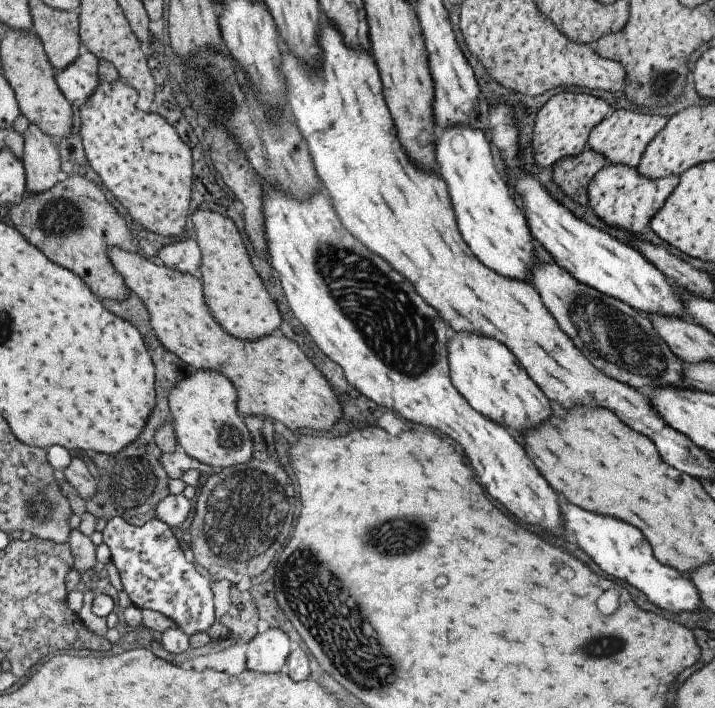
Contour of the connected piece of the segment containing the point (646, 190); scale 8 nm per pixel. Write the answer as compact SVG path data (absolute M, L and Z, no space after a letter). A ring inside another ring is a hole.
M607 163L588 182L586 195L595 216L607 226L627 230L631 234L641 234L648 230L651 217L661 208L665 199L677 184L677 175L667 175L660 179L646 179L634 168Z

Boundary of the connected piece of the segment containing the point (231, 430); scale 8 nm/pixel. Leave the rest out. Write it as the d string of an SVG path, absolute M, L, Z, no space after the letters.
M197 369L178 380L168 392L168 411L170 423L176 438L177 447L187 453L194 462L207 466L232 467L248 462L251 458L252 440L242 416L236 407L236 392L225 375L214 370Z

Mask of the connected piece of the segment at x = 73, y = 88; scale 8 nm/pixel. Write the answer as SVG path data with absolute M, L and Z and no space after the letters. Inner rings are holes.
M81 50L68 67L57 71L54 79L57 88L72 104L87 100L98 85L99 59L87 50Z

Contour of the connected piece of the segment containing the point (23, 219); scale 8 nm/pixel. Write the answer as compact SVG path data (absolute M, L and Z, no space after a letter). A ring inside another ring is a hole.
M73 175L40 193L25 192L21 202L8 205L11 224L49 260L74 272L100 300L120 301L131 293L115 272L106 253L109 247L136 252L125 221L93 181Z

